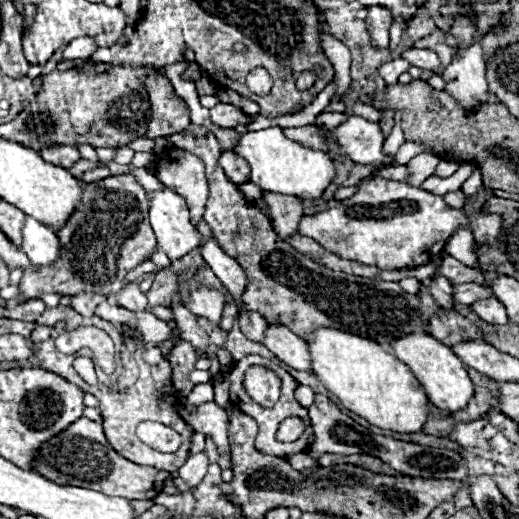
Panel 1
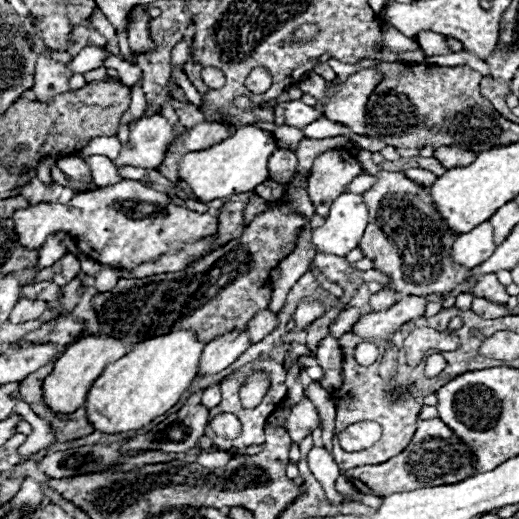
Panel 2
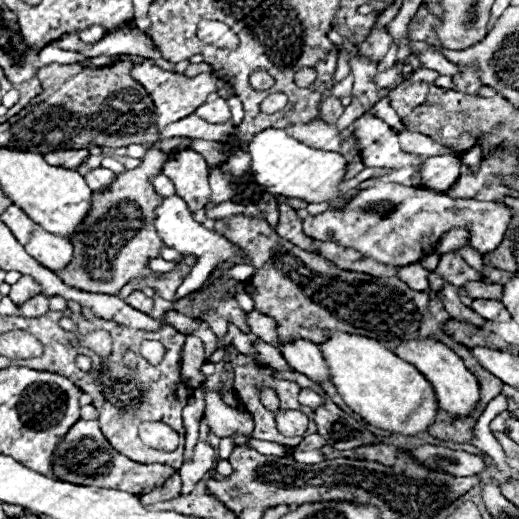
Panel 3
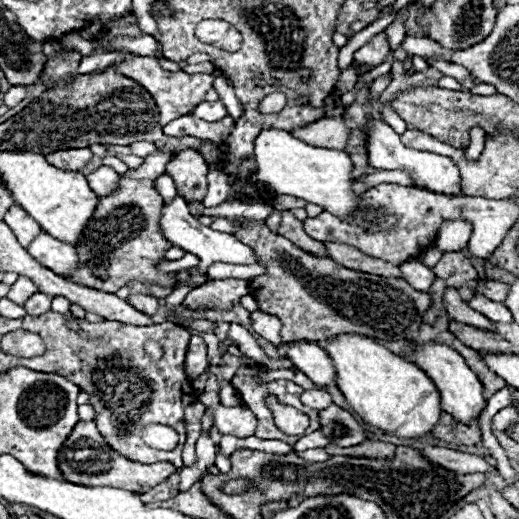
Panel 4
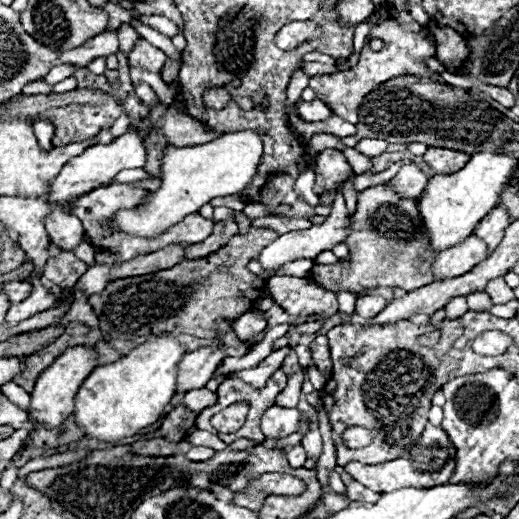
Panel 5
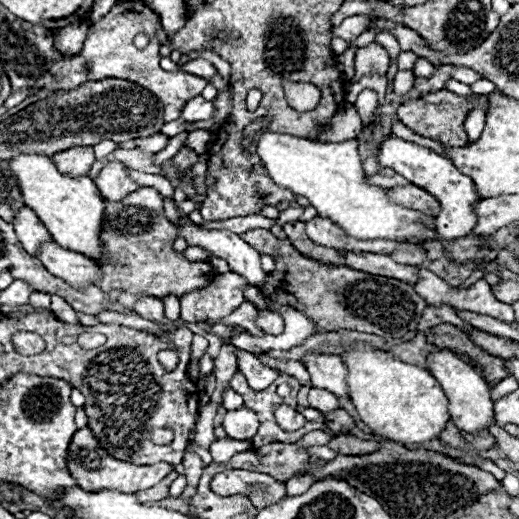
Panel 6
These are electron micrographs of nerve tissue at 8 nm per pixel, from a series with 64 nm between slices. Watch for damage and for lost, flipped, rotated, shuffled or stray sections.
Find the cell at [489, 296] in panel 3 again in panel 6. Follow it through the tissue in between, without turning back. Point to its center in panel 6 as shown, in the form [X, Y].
[507, 292]

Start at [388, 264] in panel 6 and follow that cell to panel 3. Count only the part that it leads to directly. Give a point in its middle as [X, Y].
[349, 260]

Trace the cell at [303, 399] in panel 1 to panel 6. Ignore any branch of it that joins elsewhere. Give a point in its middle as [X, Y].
[321, 400]

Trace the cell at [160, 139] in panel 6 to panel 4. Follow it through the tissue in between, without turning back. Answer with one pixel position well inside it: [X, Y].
[142, 149]

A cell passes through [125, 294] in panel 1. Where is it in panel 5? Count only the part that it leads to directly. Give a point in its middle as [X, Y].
[366, 306]

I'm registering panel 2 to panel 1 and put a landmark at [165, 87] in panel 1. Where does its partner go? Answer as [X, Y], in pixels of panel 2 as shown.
[353, 87]

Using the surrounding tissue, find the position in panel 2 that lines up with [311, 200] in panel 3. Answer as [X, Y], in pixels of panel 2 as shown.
[207, 200]

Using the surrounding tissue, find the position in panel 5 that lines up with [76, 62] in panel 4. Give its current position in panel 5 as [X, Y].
[442, 62]

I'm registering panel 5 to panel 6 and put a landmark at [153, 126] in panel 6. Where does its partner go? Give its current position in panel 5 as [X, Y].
[365, 126]

